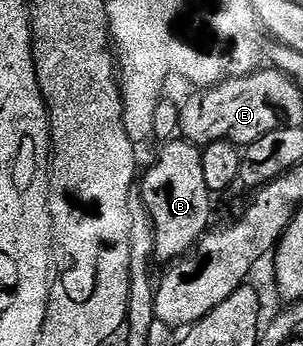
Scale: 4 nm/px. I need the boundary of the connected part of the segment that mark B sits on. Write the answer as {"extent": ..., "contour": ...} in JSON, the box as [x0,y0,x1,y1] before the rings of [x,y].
{"extent":[139,138,214,262],"contour":[[[174,138],[161,150],[161,157],[150,166],[145,181],[144,176],[140,181],[139,196],[147,202],[155,222],[156,259],[172,262],[180,260],[209,231],[214,197],[203,178],[202,149],[198,145]]]}

